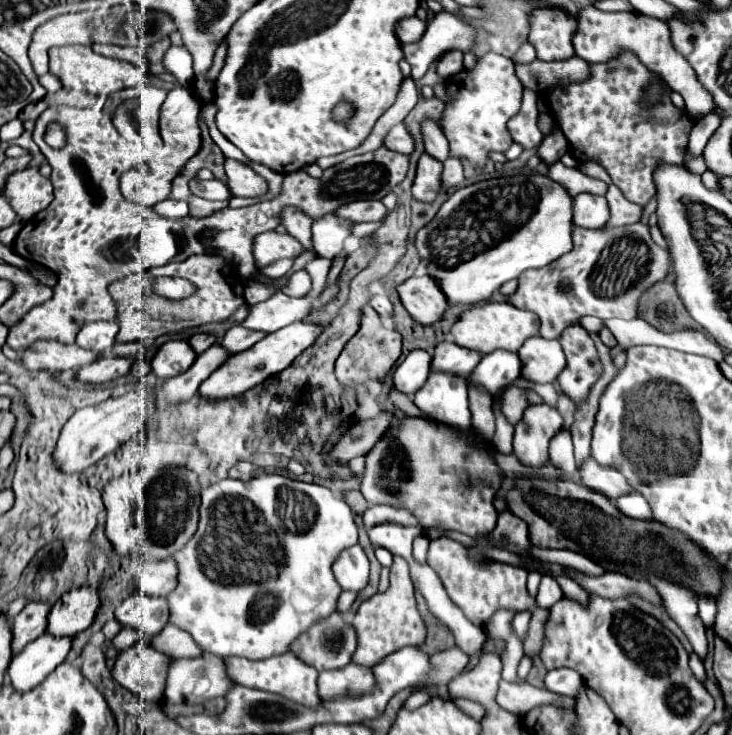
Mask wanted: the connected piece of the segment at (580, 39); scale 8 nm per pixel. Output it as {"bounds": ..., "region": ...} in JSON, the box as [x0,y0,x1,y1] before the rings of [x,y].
{"bounds":[574,6,714,118],"region":[[[588,6],[578,12],[578,32],[574,36],[574,50],[576,54],[586,62],[606,62],[614,58],[620,50],[632,50],[638,54],[640,62],[648,66],[654,74],[660,74],[666,84],[682,94],[686,102],[686,112],[692,118],[702,118],[714,110],[712,96],[708,90],[696,80],[694,70],[690,64],[674,50],[670,42],[670,30],[668,24],[658,18],[648,18],[638,12],[602,12],[594,6]]]}

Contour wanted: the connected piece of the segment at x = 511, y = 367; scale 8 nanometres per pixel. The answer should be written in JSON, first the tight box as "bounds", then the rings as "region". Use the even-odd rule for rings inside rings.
{"bounds":[466,350,520,396],"region":[[[496,350],[482,356],[476,370],[466,378],[470,386],[484,388],[490,396],[510,386],[520,376],[520,358],[508,350]]]}

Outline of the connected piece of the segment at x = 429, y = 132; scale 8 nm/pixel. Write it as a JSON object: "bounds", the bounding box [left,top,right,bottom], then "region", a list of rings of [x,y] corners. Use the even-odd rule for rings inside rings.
{"bounds":[420,120,450,162],"region":[[[422,120],[420,122],[420,134],[424,140],[424,148],[430,156],[434,156],[440,162],[444,162],[450,156],[448,154],[448,140],[434,120]]]}

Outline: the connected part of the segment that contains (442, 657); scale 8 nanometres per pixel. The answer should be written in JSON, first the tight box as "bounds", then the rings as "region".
{"bounds":[430,644,468,686],"region":[[[456,644],[438,654],[430,654],[430,660],[434,664],[434,672],[432,672],[434,686],[442,686],[442,684],[446,686],[468,664],[468,656]]]}

